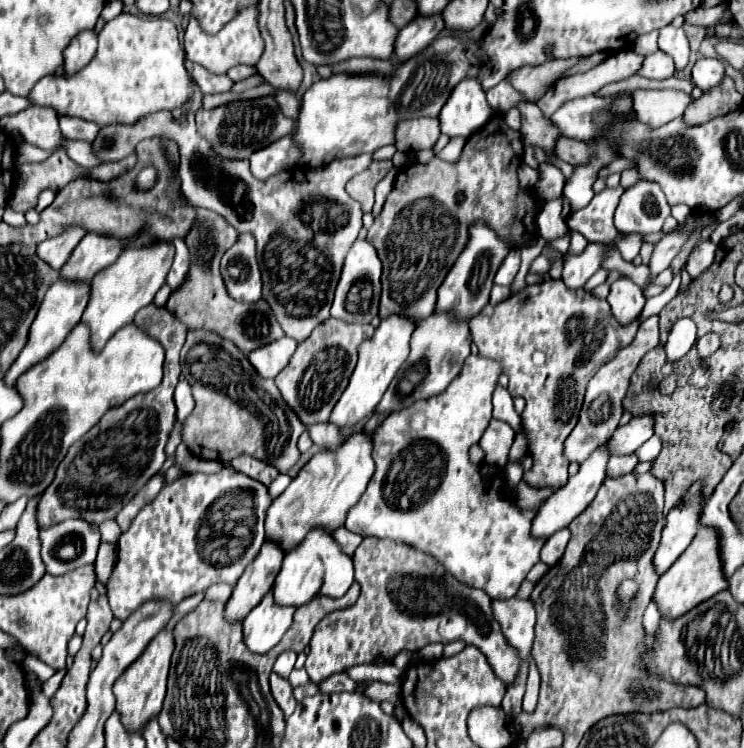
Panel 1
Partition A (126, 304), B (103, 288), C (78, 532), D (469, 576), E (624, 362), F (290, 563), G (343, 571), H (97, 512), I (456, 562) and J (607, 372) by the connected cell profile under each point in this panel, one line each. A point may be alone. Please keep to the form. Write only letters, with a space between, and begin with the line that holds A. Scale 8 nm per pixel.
A B
C
D I
E J
F G
H

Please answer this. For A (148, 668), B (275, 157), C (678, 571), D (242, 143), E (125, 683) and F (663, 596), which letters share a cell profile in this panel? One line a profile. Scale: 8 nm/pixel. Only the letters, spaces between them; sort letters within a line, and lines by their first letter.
A E
B
C F
D

